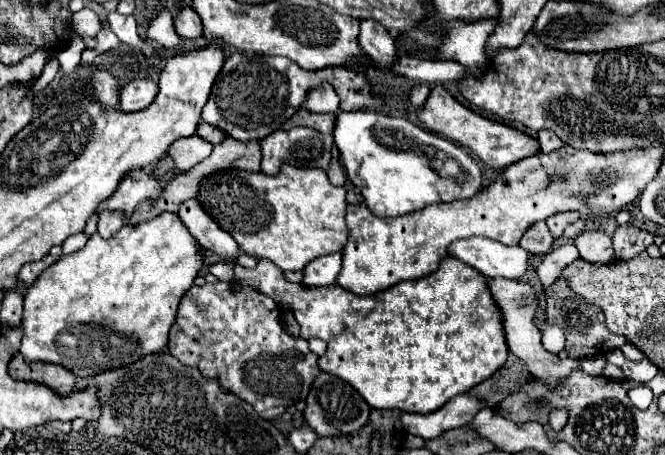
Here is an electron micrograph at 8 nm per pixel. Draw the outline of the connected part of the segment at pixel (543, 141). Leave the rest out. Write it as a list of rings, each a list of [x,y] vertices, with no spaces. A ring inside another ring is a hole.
[[[550,130],[538,132],[538,142],[540,142],[542,152],[552,152],[552,150],[558,150],[564,146],[564,142],[560,142],[560,138],[556,138],[556,134],[552,134]]]

